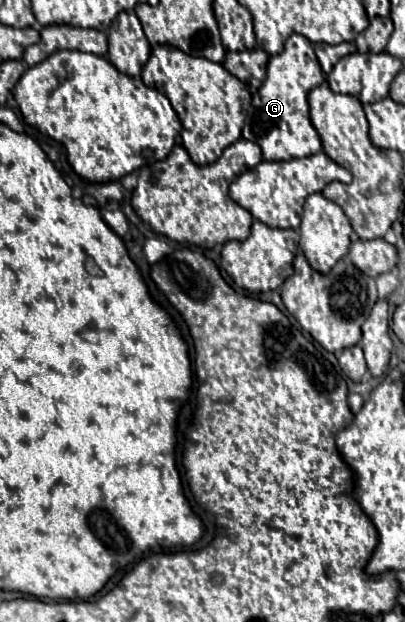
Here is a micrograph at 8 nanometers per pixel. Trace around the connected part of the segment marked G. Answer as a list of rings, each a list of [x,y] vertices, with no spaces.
[[[293,33],[279,55],[273,55],[267,65],[267,77],[259,91],[251,99],[251,107],[245,115],[243,137],[257,143],[263,151],[263,159],[289,161],[295,157],[307,157],[321,151],[321,139],[311,123],[307,93],[325,81],[319,61],[307,37]]]

